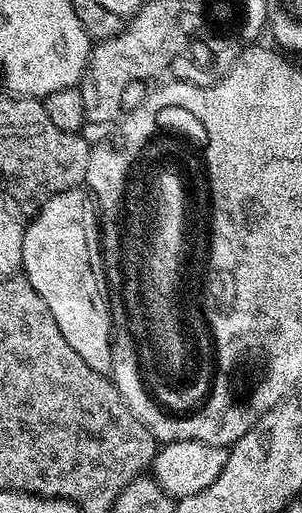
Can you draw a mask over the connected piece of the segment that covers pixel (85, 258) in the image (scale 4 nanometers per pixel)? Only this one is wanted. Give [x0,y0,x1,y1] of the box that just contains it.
[22,188,111,374]

